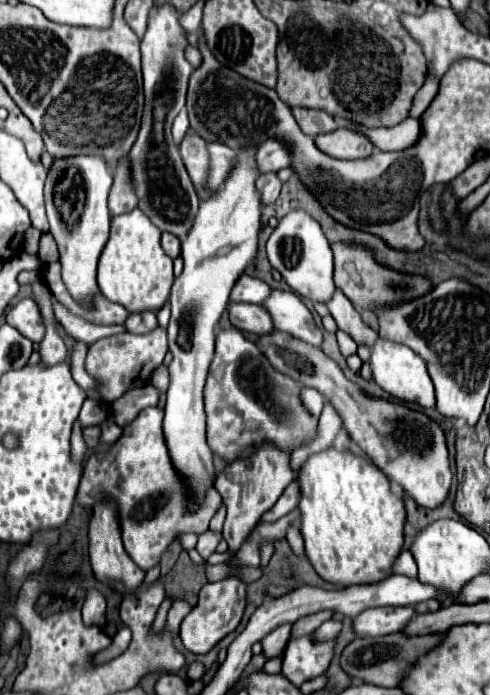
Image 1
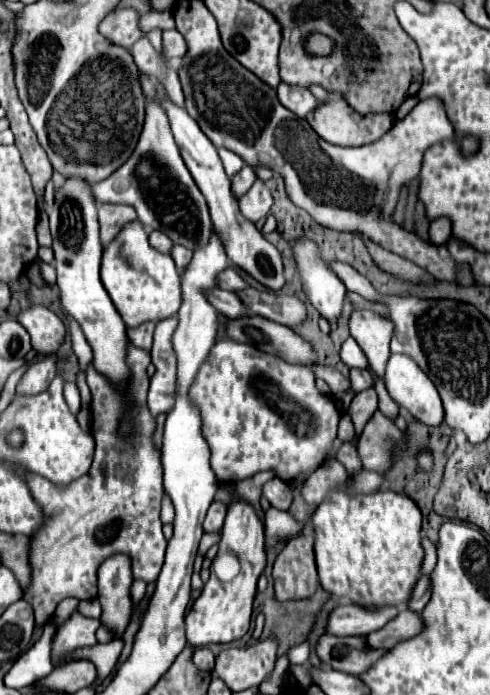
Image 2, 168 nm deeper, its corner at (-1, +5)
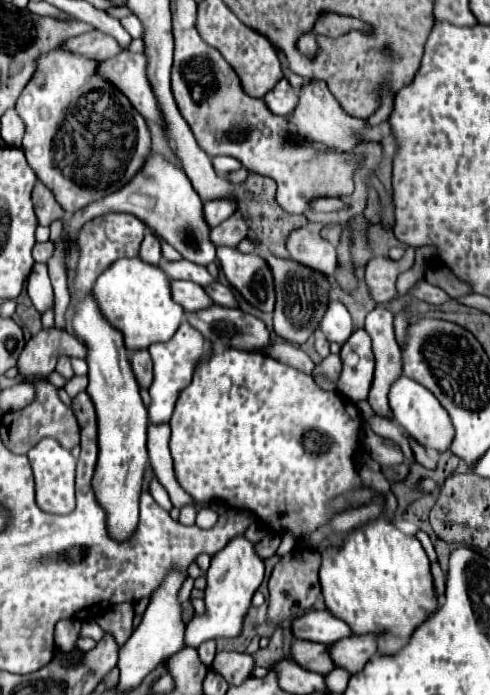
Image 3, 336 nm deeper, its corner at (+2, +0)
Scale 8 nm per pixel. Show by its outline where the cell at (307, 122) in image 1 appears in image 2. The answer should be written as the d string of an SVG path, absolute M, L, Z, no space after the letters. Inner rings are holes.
M286 83L278 85L278 99L284 107L288 107L298 117L306 117L318 105L316 97L306 87L292 87Z

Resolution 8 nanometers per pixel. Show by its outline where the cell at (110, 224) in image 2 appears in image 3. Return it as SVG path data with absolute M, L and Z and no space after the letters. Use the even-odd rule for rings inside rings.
M105 214L83 224L83 228L77 234L77 242L81 242L81 260L79 260L77 280L75 280L75 290L77 290L75 298L85 296L93 288L97 276L113 260L119 260L121 256L137 256L145 232L147 226L141 220L137 220L133 214Z

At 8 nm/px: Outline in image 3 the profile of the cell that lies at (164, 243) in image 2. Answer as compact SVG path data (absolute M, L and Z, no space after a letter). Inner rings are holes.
M151 232L145 234L145 238L141 242L139 256L149 264L159 264L161 262L161 258L163 258L161 256L161 242L159 242L159 238L155 234L151 234Z

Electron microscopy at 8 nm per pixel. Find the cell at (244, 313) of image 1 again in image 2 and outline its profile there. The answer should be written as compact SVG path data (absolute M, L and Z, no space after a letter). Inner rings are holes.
M216 289L216 291L212 291L212 295L208 295L208 299L212 299L212 307L216 307L218 313L222 313L230 319L236 319L236 317L246 313L242 301L232 291Z

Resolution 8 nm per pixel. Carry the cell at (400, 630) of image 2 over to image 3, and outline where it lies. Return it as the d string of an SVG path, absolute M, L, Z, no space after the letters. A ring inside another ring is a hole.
M363 634L349 640L339 640L331 646L333 658L337 658L337 664L341 664L341 668L349 672L359 672L377 652L377 638L379 634Z

